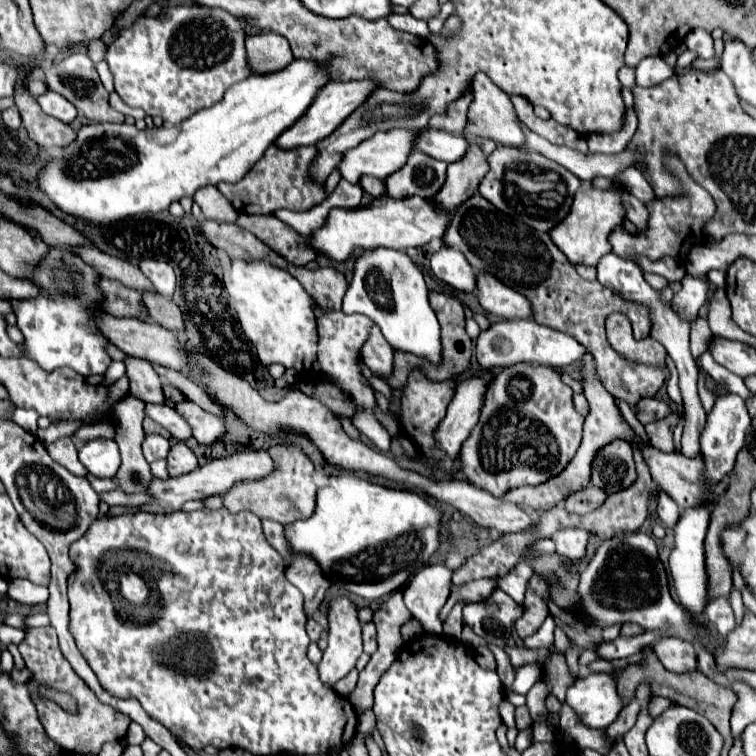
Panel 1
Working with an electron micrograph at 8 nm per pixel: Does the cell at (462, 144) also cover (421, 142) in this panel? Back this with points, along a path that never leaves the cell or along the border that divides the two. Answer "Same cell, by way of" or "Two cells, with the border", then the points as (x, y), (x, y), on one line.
Same cell, by way of (440, 151)

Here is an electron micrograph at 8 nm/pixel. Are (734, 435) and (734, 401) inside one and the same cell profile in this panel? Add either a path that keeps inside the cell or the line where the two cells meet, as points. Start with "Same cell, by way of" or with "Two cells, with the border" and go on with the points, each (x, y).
Same cell, by way of (744, 420)

